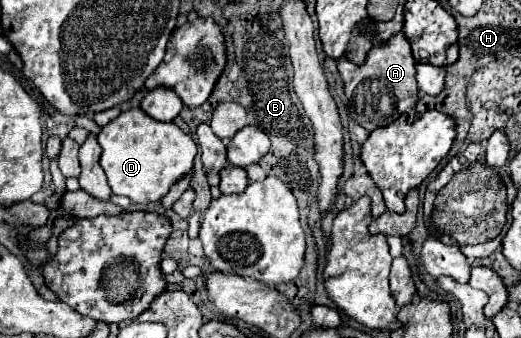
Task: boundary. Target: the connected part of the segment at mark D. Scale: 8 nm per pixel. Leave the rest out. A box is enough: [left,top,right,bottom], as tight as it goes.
[98,87,198,203]

